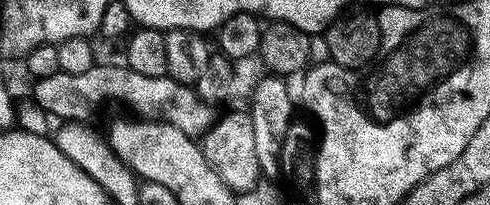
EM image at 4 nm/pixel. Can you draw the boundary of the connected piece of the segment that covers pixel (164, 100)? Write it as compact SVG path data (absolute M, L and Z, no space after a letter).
M99 62L94 68L85 70L85 74L65 74L58 71L35 80L34 103L40 106L48 117L59 122L86 121L87 115L98 104L103 104L106 100L120 100L135 111L132 113L136 117L172 124L192 138L202 137L203 133L211 128L213 116L207 113L210 112L209 105L197 95L194 87L177 82L168 75L161 78L145 78L145 74L137 74L137 70L119 64Z

